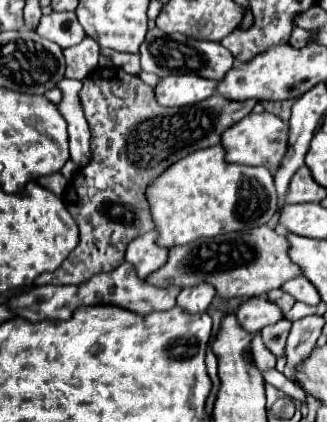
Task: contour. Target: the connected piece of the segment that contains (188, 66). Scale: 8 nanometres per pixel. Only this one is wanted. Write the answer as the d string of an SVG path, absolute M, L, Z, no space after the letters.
M158 28L148 30L146 40L142 42L140 48L140 56L142 56L142 70L158 74L160 78L176 72L176 74L196 74L220 82L226 76L226 72L234 66L234 56L218 42L196 40L186 34L164 34Z

